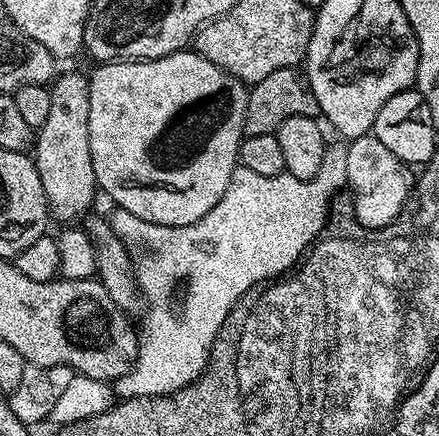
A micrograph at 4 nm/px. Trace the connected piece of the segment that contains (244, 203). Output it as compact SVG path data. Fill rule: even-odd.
M237 167L222 199L218 199L218 203L214 203L214 207L210 207L210 211L206 211L198 223L189 225L155 225L138 219L138 215L130 215L130 211L125 209L116 207L111 210L112 229L134 254L136 282L143 304L149 305L144 313L144 322L138 325L136 363L131 371L114 382L117 398L163 397L165 393L176 394L179 389L200 380L214 339L226 315L230 315L242 295L246 295L260 282L279 278L285 265L292 261L300 247L310 244L322 229L324 205L333 202L337 196L336 189L343 190L346 181L343 176L337 175L332 181L333 186L324 186L320 185L320 180L319 176L298 179L286 171L278 175L257 175L254 171ZM179 281L184 281L184 302L175 313L168 309L168 304Z

